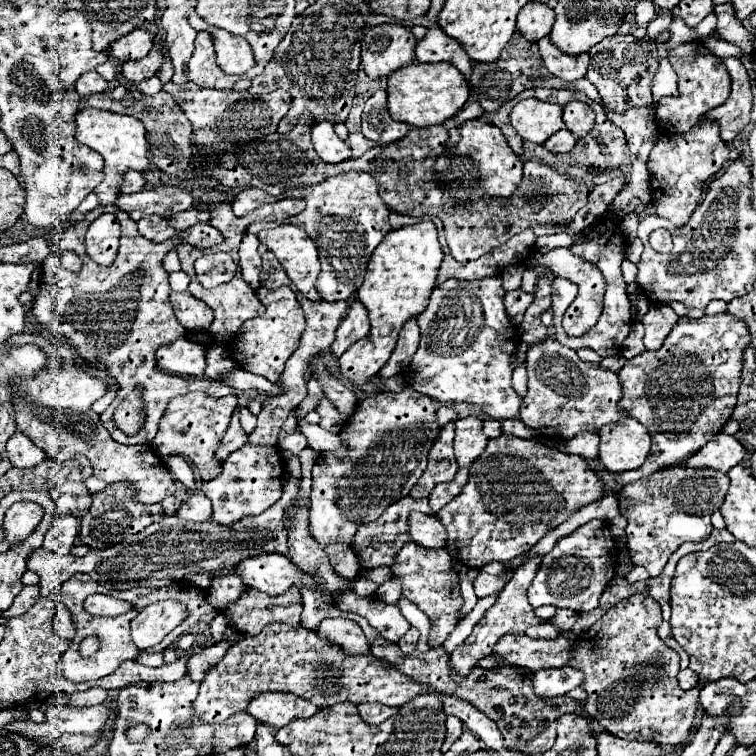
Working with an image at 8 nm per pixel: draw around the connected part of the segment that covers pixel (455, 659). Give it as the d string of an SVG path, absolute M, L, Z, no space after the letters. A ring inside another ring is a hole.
M532 555L528 557L518 569L514 569L514 577L506 583L506 587L502 589L498 601L488 609L488 613L482 617L482 621L474 627L472 635L450 655L450 667L456 675L460 677L466 677L470 675L470 671L474 667L478 667L478 661L486 655L492 653L496 641L506 635L506 633L524 633L530 625L538 625L538 623L546 623L544 619L538 619L534 617L534 611L532 611L532 605L528 603L528 597L526 597L526 591L536 575L536 571L540 569L540 563L542 563L542 555Z

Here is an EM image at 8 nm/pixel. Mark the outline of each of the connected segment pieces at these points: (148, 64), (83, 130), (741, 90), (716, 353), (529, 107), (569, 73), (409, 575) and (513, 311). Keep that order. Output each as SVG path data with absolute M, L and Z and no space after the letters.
M154 43L154 47L150 49L150 53L144 57L144 59L138 59L138 61L126 61L120 65L122 69L122 75L128 79L128 81L144 81L144 79L150 79L156 75L156 71L160 69L164 61L164 53L162 53L162 47L158 43Z
M84 107L76 113L76 133L74 135L80 143L88 145L90 149L94 149L96 153L100 153L104 157L104 179L94 189L100 205L114 203L114 197L118 195L118 191L116 191L118 183L128 169L146 171L146 167L150 165L144 125L142 125L142 121L138 121L132 115L120 115L120 113L112 113L112 111L94 109L94 107Z
M722 59L722 63L726 65L726 69L728 69L728 73L730 73L730 79L732 79L732 93L730 93L730 97L728 97L726 103L722 103L720 107L712 109L712 111L706 113L704 117L716 121L716 123L720 125L720 137L722 137L722 141L724 141L724 143L730 143L730 141L750 123L752 93L750 93L750 77L748 77L744 65L742 65L740 61L726 61L726 59Z
M730 313L722 315L704 315L700 319L688 319L682 317L670 335L666 337L664 345L658 351L644 351L636 355L634 359L626 361L626 365L618 371L618 379L622 385L622 399L618 401L620 411L626 411L630 417L638 419L648 433L652 435L652 447L650 455L644 461L642 467L626 473L616 473L616 487L604 487L604 493L616 493L626 483L638 481L642 477L652 475L654 471L666 469L672 463L682 463L692 453L698 453L716 433L722 431L724 423L732 417L732 411L736 407L736 397L740 389L740 375L742 375L742 363L744 363L744 349L750 343L750 331L748 325L740 319L736 319Z
M524 99L514 105L510 123L524 141L542 145L550 135L562 129L562 107L538 99Z
M549 36L538 41L538 49L540 49L540 57L544 61L544 67L552 75L560 77L562 81L570 83L570 81L582 79L586 75L588 61L590 61L590 55L588 53L582 53L582 55L566 55L556 45L552 45Z
M408 543L402 547L402 551L396 555L396 561L392 565L394 579L402 581L402 595L410 599L418 609L422 609L430 619L430 635L428 645L440 647L448 633L456 627L460 621L460 609L462 609L462 595L460 587L456 583L458 573L452 569L452 557L446 549L422 549L420 545Z
M516 289L516 291L508 291L506 297L504 297L504 309L506 309L506 315L510 317L510 321L514 325L520 325L522 323L522 317L524 317L524 311L528 309L528 305L534 301L534 297L530 293L524 293L522 289Z

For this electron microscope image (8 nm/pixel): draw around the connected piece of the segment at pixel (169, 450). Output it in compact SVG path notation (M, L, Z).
M188 393L170 399L160 419L158 433L152 441L152 449L160 455L182 455L198 469L200 481L212 481L222 473L222 463L214 457L214 453L220 447L220 441L228 429L236 405L238 405L236 395L214 399L204 393Z

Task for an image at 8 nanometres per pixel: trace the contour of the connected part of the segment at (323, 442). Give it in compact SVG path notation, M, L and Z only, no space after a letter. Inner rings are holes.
M298 419L298 429L304 433L304 437L310 441L312 449L318 451L332 451L338 453L338 457L344 457L344 451L340 447L340 437L334 433L328 433L320 425L310 425L306 419Z

